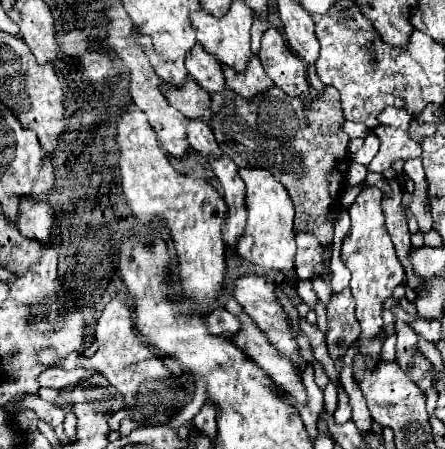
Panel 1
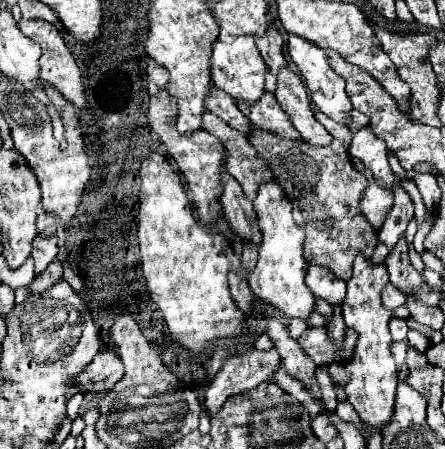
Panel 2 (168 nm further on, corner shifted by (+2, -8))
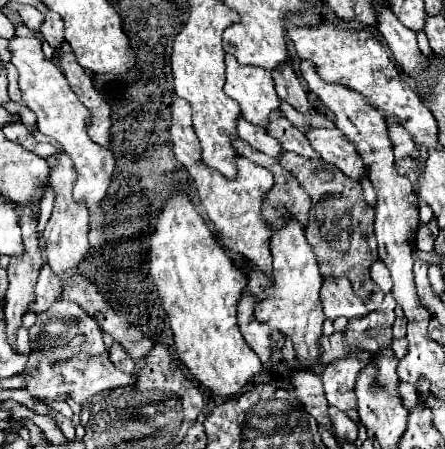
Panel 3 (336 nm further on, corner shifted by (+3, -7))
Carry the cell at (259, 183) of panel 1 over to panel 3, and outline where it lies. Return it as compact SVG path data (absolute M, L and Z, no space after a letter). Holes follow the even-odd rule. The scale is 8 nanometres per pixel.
M289 223L287 227L279 227L271 235L271 255L273 255L273 285L271 295L265 299L257 299L255 317L259 321L269 323L273 329L285 333L297 351L297 359L309 367L319 357L319 335L323 325L323 307L319 299L321 289L321 273L317 265L317 257L311 245L305 239L303 227L299 223Z

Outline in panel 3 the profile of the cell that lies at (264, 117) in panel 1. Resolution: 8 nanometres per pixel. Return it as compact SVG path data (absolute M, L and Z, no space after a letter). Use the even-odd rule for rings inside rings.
M283 151L279 163L299 181L299 185L311 197L311 215L305 227L307 241L317 255L323 277L347 277L355 295L369 307L377 309L383 301L383 291L371 281L369 267L377 261L377 243L371 231L373 207L365 203L361 185L343 175L335 165L323 159L305 159L301 155Z

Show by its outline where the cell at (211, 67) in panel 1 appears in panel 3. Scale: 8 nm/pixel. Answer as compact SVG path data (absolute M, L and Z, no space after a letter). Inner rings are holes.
M239 117L237 119L237 135L247 141L253 149L269 155L269 157L279 157L281 153L281 145L279 141L275 141L271 135L267 135L267 131L263 127L255 127L253 123L249 123L247 119Z

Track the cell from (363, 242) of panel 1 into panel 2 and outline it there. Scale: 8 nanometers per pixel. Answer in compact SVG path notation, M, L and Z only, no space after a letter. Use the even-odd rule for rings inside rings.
M358 256L354 260L354 274L348 280L348 294L342 304L342 316L346 326L356 328L360 332L360 340L356 342L356 356L348 364L342 364L348 368L348 374L352 380L348 382L348 388L344 388L348 402L354 406L362 422L368 426L368 430L382 432L382 428L390 422L394 412L394 400L396 400L396 386L398 386L398 366L392 358L390 344L392 336L388 330L388 320L392 318L392 312L388 312L382 306L380 292L388 284L388 270L384 264L370 264L364 260L364 256Z

